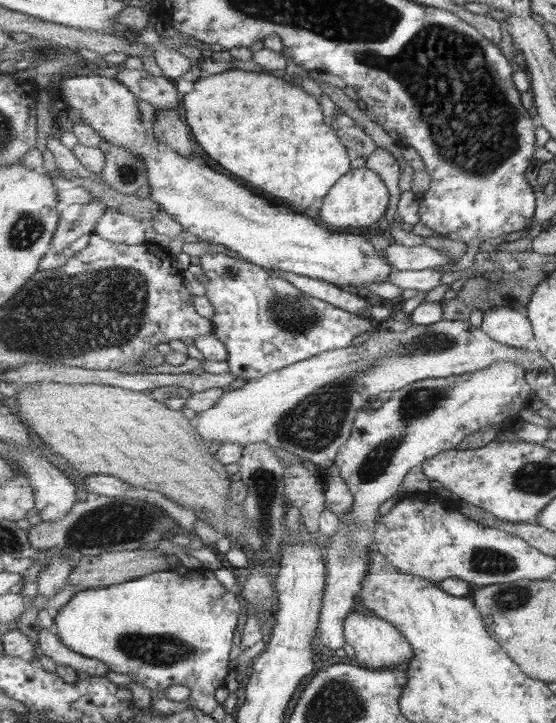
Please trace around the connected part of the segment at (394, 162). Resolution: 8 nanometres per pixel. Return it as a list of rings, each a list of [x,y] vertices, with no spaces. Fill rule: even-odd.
[[[377,147],[367,159],[366,166],[374,170],[386,182],[392,198],[392,214],[397,214],[398,202],[402,195],[400,188],[400,178],[402,177],[402,168],[398,159],[389,149]]]

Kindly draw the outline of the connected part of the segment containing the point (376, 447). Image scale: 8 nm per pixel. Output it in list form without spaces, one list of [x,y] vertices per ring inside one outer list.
[[[501,362],[490,368],[449,378],[429,378],[413,382],[402,390],[395,391],[392,397],[378,409],[360,411],[354,423],[350,441],[339,449],[335,466],[339,474],[345,478],[348,488],[354,495],[354,506],[344,514],[343,521],[353,527],[351,534],[351,549],[363,551],[374,546],[375,531],[378,528],[379,506],[387,502],[402,489],[406,474],[415,466],[422,466],[435,455],[455,449],[467,436],[476,434],[491,425],[502,428],[507,419],[515,426],[521,424],[519,410],[529,410],[534,392],[527,383],[528,366],[519,366],[514,362]]]

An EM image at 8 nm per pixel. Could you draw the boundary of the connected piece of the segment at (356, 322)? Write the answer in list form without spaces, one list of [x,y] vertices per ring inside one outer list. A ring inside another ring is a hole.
[[[208,252],[199,257],[203,274],[208,277],[205,284],[206,296],[213,302],[217,315],[214,335],[224,342],[228,351],[228,365],[231,374],[239,375],[239,384],[257,380],[271,372],[282,370],[287,366],[303,360],[314,358],[319,354],[349,348],[357,335],[372,333],[379,326],[377,322],[355,314],[342,307],[311,295],[306,295],[299,287],[287,281],[279,274],[252,263],[251,261],[232,258],[227,254]]]

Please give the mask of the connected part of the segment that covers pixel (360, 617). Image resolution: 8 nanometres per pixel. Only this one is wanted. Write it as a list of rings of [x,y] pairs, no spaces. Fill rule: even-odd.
[[[352,611],[346,618],[344,630],[347,643],[354,648],[353,658],[357,664],[371,669],[391,669],[397,668],[399,664],[410,664],[411,659],[415,657],[415,650],[411,647],[409,640],[402,634],[393,623],[377,617],[373,613],[364,613]]]

